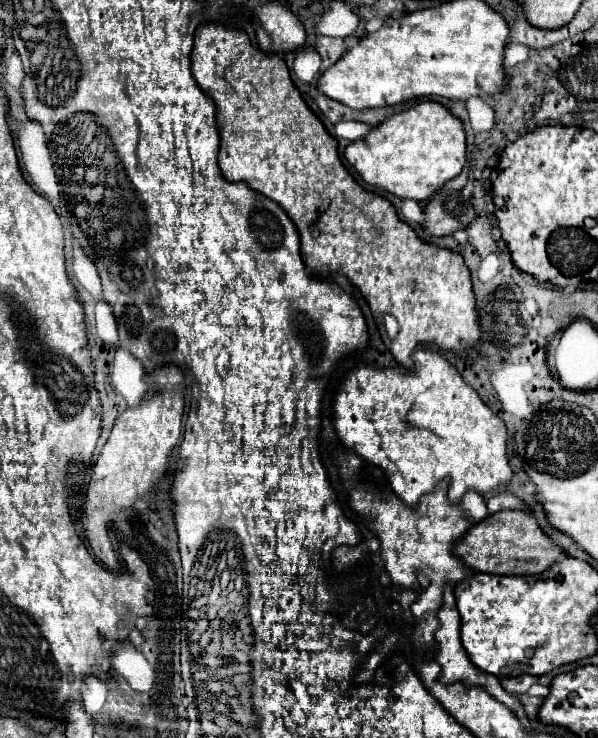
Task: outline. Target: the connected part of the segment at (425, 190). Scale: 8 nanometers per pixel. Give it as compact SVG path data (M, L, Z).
M423 101L409 111L385 119L365 139L351 143L345 149L345 159L365 183L383 187L401 199L425 201L461 173L465 145L463 121L437 101Z

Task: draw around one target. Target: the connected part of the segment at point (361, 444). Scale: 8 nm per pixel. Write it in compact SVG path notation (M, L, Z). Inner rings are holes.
M419 349L413 361L415 369L407 375L395 369L381 371L373 367L359 367L345 377L333 403L333 423L343 445L363 459L379 465L387 473L393 491L407 507L417 507L419 499L433 493L443 477L449 479L449 503L459 503L467 491L475 491L479 495L501 491L501 487L513 479L513 469L507 455L505 421L481 401L481 397L461 379L457 369L439 353Z

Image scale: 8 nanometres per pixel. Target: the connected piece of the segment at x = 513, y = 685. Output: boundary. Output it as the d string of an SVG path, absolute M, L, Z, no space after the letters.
M519 675L519 677L511 677L511 679L501 679L503 689L509 691L511 695L527 693L527 689L535 683L539 683L539 677L535 677L535 675Z

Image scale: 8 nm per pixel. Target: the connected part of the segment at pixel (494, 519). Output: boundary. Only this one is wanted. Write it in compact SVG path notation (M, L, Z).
M499 511L487 515L461 543L461 557L477 573L495 573L495 575L539 575L547 571L563 555L563 549L555 545L549 535L539 527L533 515L525 511Z

